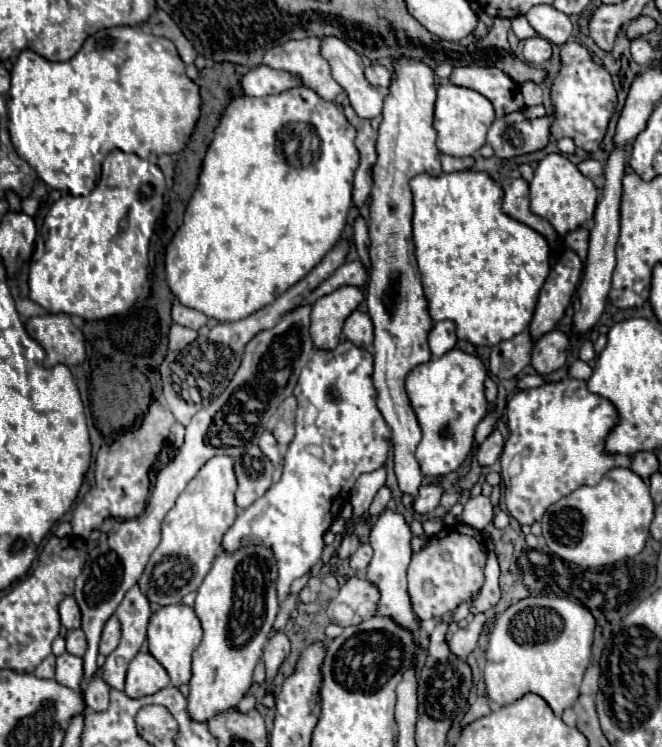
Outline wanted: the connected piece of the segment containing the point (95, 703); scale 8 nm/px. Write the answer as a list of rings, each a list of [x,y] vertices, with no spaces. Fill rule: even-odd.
[[[97,668],[93,678],[83,686],[83,698],[85,698],[89,708],[93,708],[97,712],[103,712],[109,706],[109,690],[111,688],[101,678],[101,668]]]

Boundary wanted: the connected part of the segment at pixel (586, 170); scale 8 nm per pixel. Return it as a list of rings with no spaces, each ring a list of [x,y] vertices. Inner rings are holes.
[[[593,158],[579,162],[577,168],[581,170],[581,174],[585,174],[585,176],[591,178],[591,180],[595,180],[595,178],[599,178],[599,176],[603,174],[603,166],[601,166],[601,162],[597,162],[597,160],[593,160]]]

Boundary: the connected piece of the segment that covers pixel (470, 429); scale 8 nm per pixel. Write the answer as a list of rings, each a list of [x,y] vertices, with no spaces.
[[[457,348],[449,350],[441,358],[431,358],[429,362],[415,366],[407,374],[405,388],[423,432],[415,452],[423,476],[441,478],[449,472],[455,472],[463,464],[473,446],[475,428],[487,414],[487,400],[483,394],[485,376],[487,370],[483,362],[477,356]]]

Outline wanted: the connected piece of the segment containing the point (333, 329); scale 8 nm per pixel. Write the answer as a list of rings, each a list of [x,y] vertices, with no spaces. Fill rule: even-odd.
[[[341,286],[333,294],[319,298],[311,308],[311,338],[319,350],[333,350],[341,342],[347,316],[359,306],[363,294],[355,286]]]

